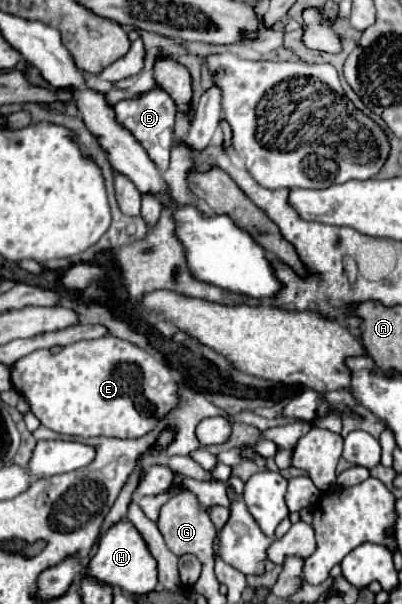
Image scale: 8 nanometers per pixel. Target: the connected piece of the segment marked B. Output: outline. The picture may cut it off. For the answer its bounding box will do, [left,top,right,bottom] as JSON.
[115,86,177,172]

